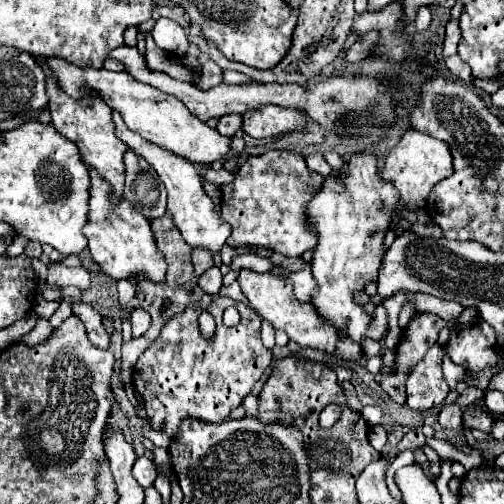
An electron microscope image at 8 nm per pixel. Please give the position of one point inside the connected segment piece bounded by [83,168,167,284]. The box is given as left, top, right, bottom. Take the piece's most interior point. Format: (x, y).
(121, 241)

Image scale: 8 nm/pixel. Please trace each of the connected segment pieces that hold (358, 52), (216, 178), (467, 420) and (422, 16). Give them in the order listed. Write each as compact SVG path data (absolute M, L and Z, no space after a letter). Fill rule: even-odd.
M369 32L369 34L365 34L363 36L363 40L361 42L355 42L351 48L349 48L349 52L345 54L345 62L359 62L359 60L363 60L367 54L369 54L369 50L373 48L373 44L379 40L379 34L377 32Z
M209 168L206 171L205 179L215 183L218 186L221 186L223 184L231 183L234 180L235 175L226 171L224 168L222 168L219 171L215 171L211 168Z
M469 408L463 412L463 424L467 428L477 428L477 430L489 432L493 426L493 418L481 408Z
M421 6L417 10L417 18L415 18L415 26L417 26L417 32L425 32L431 24L431 10L429 6Z

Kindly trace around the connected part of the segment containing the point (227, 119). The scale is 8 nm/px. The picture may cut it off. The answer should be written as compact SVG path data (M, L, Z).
M227 114L219 118L217 130L239 130L241 128L241 116L239 114Z

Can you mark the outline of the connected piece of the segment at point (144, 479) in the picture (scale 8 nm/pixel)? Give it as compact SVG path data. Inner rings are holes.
M139 456L137 462L135 462L135 466L133 466L133 476L135 476L135 480L137 480L143 488L153 486L155 476L157 476L157 468L155 468L153 460L149 460L147 456Z

